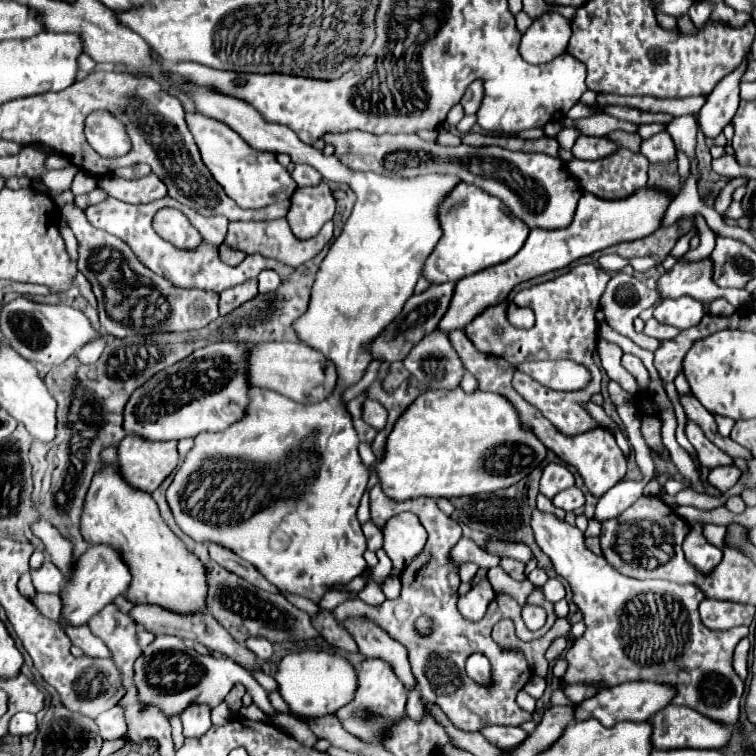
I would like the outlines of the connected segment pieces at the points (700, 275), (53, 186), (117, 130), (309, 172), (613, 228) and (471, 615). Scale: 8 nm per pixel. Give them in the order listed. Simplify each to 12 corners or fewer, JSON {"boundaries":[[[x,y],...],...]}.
{"boundaries":[[[709,258],[677,262],[657,280],[661,300],[725,296],[735,308],[745,290],[723,290],[713,282]],[[77,168],[45,170],[39,178],[57,196],[71,188]],[[107,110],[85,120],[85,136],[101,156],[131,150],[125,124]],[[295,166],[291,178],[299,188],[317,186],[323,176],[317,170]],[[583,192],[505,264],[457,282],[439,328],[463,328],[525,280],[653,234],[675,198]],[[489,580],[459,586],[459,612],[481,620],[495,596]]]}

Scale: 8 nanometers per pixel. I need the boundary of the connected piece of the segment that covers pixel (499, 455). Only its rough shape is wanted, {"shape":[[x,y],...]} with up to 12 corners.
{"shape":[[427,390],[375,468],[395,500],[509,488],[545,444],[505,396]]}

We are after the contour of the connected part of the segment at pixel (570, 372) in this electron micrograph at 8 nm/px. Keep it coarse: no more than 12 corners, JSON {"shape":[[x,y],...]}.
{"shape":[[571,360],[517,368],[553,390],[577,390],[589,372]]}

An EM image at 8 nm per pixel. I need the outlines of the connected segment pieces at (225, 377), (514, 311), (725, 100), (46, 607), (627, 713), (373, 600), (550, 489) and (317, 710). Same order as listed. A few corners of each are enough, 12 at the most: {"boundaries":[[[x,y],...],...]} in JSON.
{"boundaries":[[[217,342],[133,392],[125,430],[221,432],[249,406],[249,344]],[[509,306],[509,320],[517,328],[533,328],[531,308]],[[747,60],[725,76],[699,112],[705,138],[735,116]],[[36,592],[32,600],[39,612],[59,620],[58,594]],[[649,680],[603,688],[577,706],[575,720],[603,726],[653,718],[675,698]],[[377,580],[359,594],[365,604],[381,606],[385,602],[383,592],[377,588]],[[547,464],[541,492],[553,498],[571,488],[575,478],[563,464]],[[325,650],[291,652],[273,676],[297,718],[355,698],[357,670]]]}

